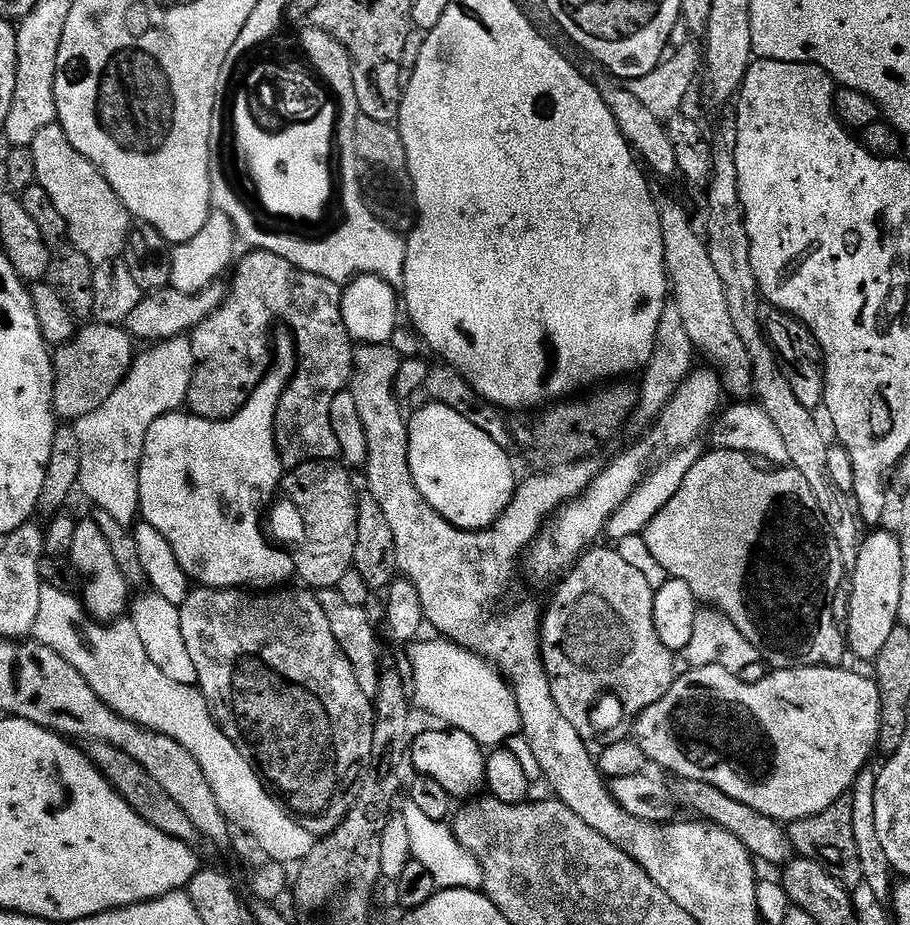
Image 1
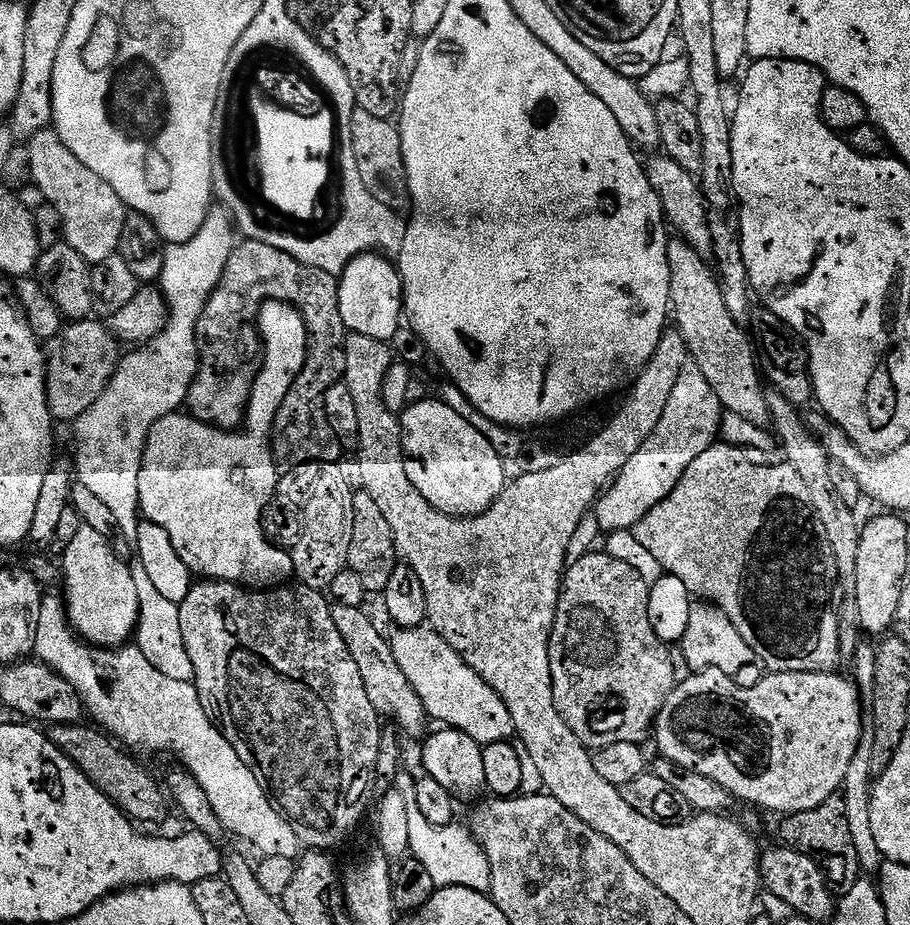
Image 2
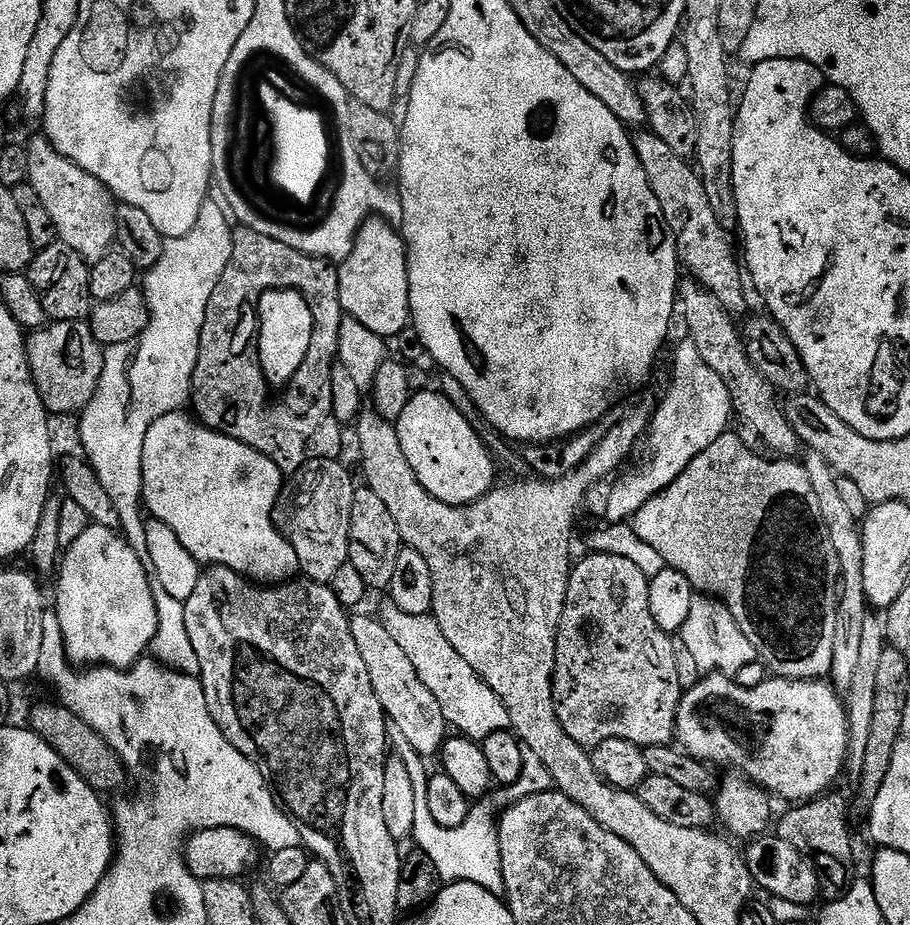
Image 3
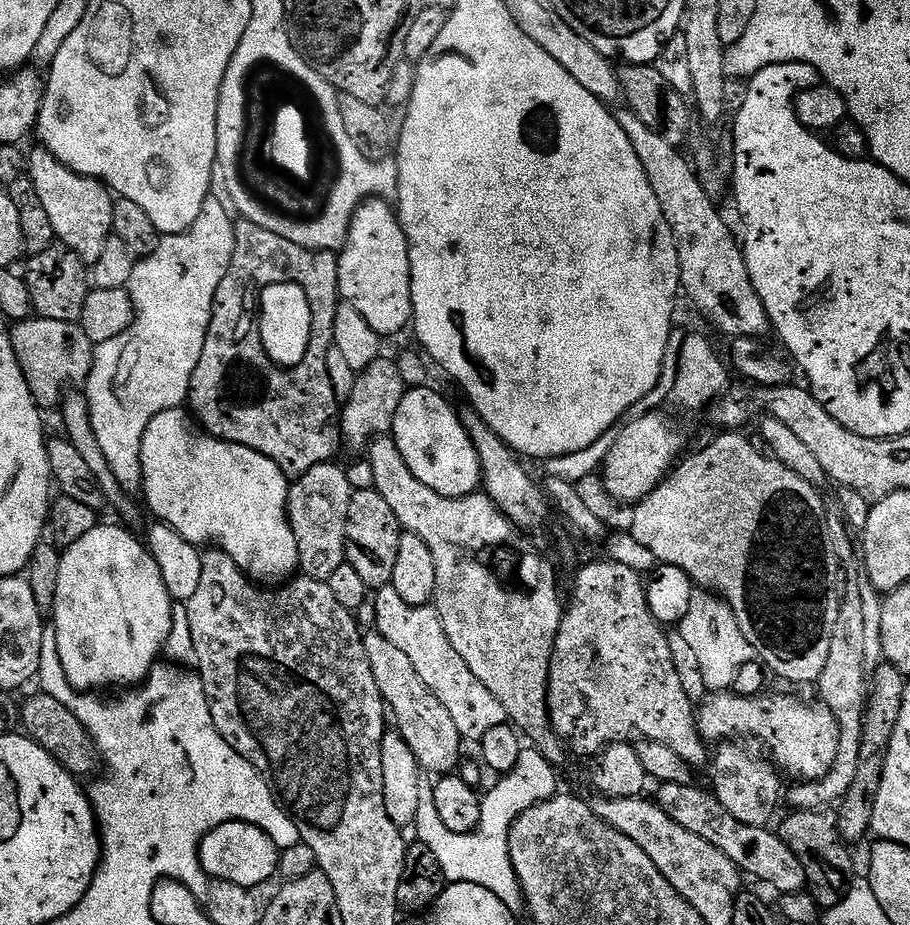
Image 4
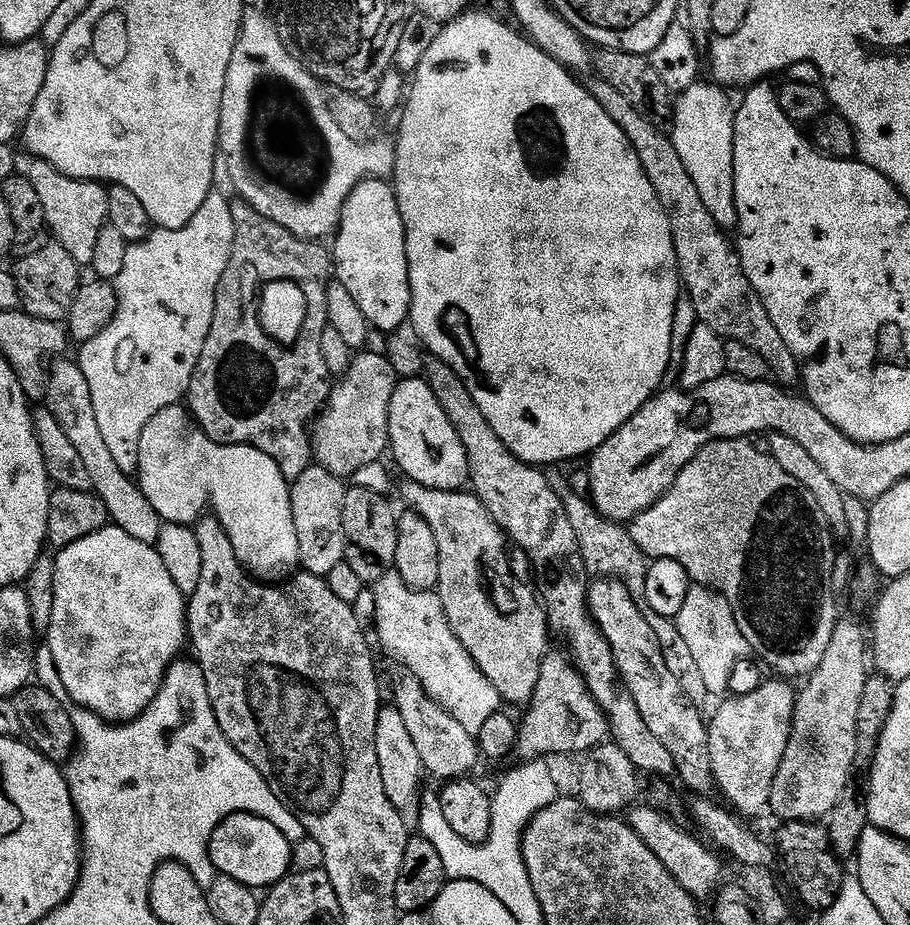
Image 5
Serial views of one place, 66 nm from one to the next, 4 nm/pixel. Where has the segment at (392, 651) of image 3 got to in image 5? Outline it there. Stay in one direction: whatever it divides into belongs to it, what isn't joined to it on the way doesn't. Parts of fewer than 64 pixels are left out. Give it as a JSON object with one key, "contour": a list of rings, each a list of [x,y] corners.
{"contour":[[[410,674],[396,684],[396,700],[394,706],[402,714],[406,726],[410,729],[410,738],[414,738],[414,746],[422,757],[425,773],[429,777],[437,776],[440,782],[451,782],[469,775],[468,772],[482,760],[477,737],[455,720],[450,713],[440,707],[435,700],[429,700],[426,690]]]}

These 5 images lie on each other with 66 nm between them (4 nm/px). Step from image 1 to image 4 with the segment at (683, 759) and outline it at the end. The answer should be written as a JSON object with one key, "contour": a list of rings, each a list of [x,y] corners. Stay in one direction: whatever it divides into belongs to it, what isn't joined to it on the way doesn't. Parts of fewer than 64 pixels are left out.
{"contour":[[[720,690],[704,696],[694,712],[697,733],[708,742],[732,742],[735,736],[753,736],[768,747],[771,763],[785,777],[793,776],[791,779],[796,782],[820,780],[835,766],[838,758],[840,727],[836,716],[819,702],[807,704],[796,696],[768,695]]]}

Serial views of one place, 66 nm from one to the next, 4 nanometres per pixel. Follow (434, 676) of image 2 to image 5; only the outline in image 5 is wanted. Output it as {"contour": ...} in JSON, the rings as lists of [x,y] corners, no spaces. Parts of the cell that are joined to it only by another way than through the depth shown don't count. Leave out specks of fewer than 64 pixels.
{"contour":[[[396,571],[387,572],[374,586],[376,594],[376,619],[374,629],[380,635],[380,644],[400,664],[405,664],[407,671],[426,690],[429,700],[435,700],[466,730],[477,734],[490,716],[499,713],[502,708],[500,691],[482,674],[482,670],[474,662],[474,658],[466,650],[466,646],[457,638],[450,622],[444,613],[444,606],[435,591],[415,592]]]}

